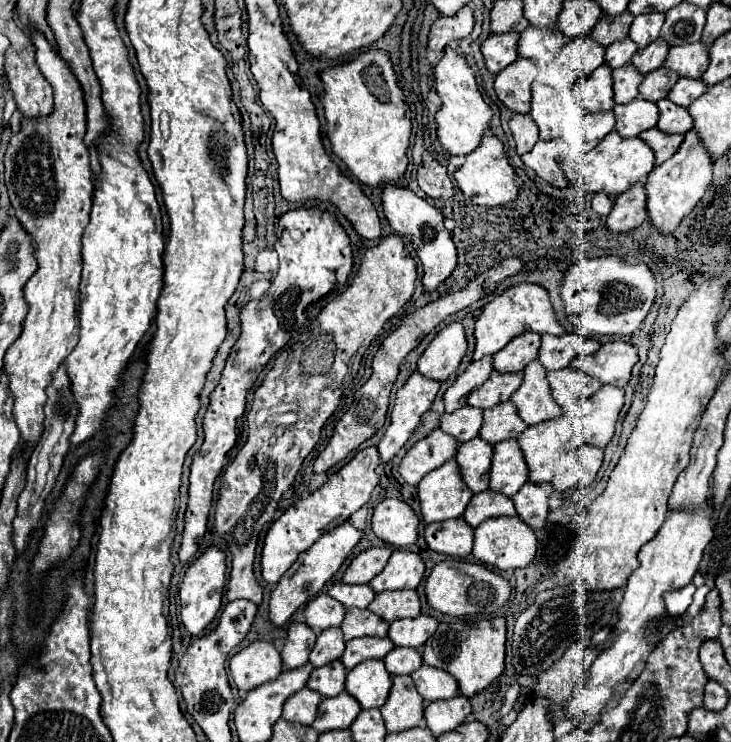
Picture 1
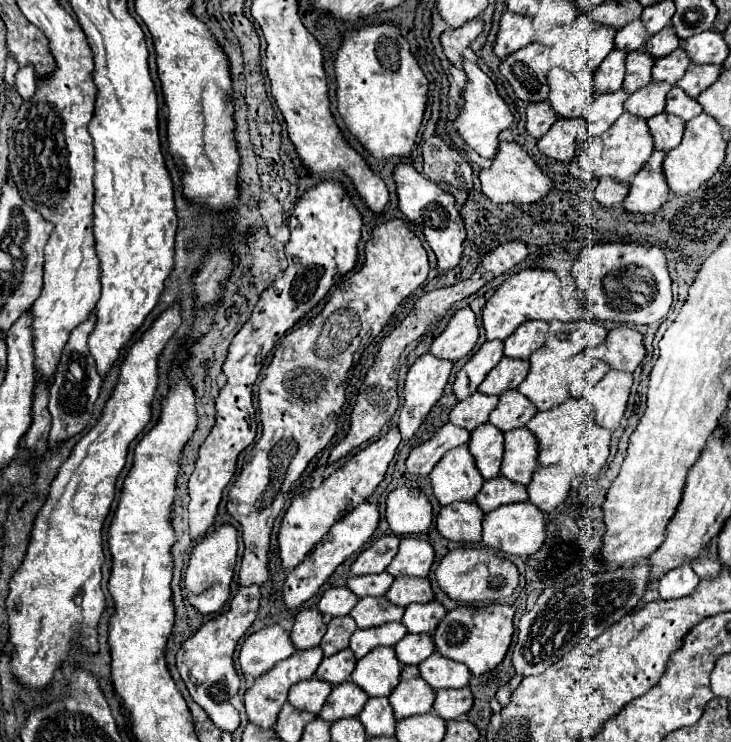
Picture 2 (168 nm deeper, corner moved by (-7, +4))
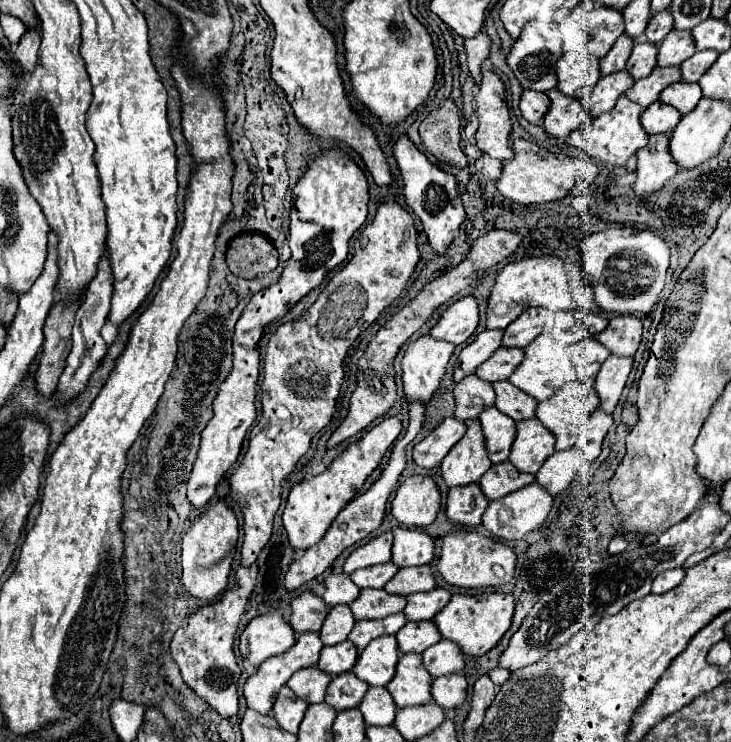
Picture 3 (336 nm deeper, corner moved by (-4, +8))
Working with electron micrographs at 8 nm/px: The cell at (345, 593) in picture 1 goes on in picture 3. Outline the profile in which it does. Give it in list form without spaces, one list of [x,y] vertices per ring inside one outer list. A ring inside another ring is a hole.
[[[385,562],[385,564],[369,566],[369,568],[363,568],[363,570],[355,570],[351,574],[351,580],[359,588],[383,588],[397,570],[399,568],[393,562]]]

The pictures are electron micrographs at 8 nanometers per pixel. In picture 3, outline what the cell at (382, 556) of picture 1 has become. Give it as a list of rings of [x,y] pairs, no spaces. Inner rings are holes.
[[[383,532],[377,538],[373,538],[371,542],[355,548],[349,558],[343,564],[343,572],[351,574],[359,568],[367,568],[367,566],[375,566],[381,562],[389,562],[391,560],[391,544],[393,544],[393,534],[391,532]]]

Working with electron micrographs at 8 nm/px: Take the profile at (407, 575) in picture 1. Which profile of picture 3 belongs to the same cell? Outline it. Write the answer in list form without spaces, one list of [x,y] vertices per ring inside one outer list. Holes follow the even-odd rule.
[[[395,528],[393,536],[393,562],[399,568],[429,564],[433,560],[435,546],[429,534],[413,528]]]

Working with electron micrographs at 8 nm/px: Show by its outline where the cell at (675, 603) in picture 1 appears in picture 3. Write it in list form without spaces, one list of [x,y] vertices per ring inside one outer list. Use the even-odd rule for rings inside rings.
[[[673,568],[673,570],[667,570],[667,572],[663,572],[661,576],[657,576],[655,580],[653,580],[653,594],[665,594],[665,592],[669,592],[669,590],[673,590],[681,580],[683,580],[683,576],[685,576],[685,570],[683,568]]]

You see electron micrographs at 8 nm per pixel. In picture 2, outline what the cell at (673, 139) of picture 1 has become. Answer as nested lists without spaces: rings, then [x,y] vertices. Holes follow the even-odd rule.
[[[666,112],[652,116],[648,120],[648,128],[650,134],[654,136],[654,148],[662,152],[670,152],[672,148],[676,148],[684,134],[684,122],[678,116]]]

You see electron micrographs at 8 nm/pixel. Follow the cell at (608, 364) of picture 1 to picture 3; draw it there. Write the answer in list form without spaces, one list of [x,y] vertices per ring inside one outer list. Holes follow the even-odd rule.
[[[615,316],[595,338],[615,356],[633,356],[641,342],[641,330],[643,324],[637,316]]]

